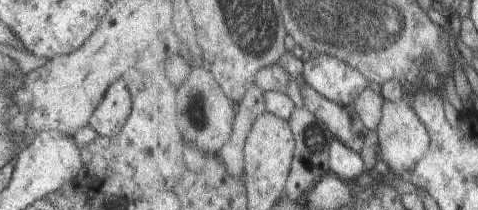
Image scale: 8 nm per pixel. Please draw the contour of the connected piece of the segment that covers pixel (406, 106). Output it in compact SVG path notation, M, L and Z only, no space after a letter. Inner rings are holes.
M405 98L397 102L384 101L385 116L378 131L380 135L380 145L379 145L379 158L388 162L392 172L401 176L402 173L414 173L415 169L420 165L420 162L430 153L431 147L433 146L433 137L431 134L431 129L428 124L420 117L417 112L417 108L412 99Z

